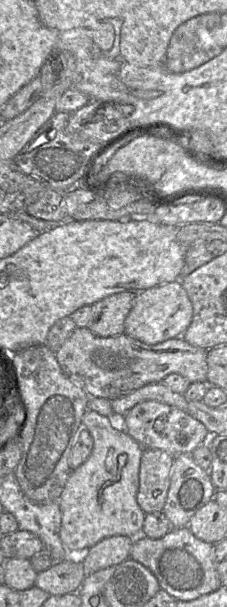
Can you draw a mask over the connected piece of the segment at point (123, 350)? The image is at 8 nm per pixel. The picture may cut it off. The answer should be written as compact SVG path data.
M87 327L76 328L55 353L62 371L90 397L109 400L126 395L169 374L180 374L190 383L207 382L207 350L192 346L182 336L149 345L128 335L100 337Z

